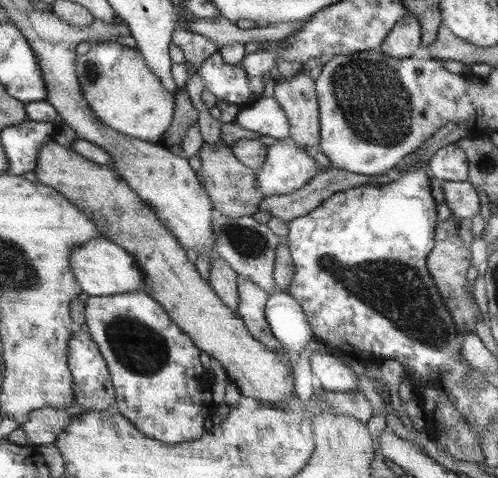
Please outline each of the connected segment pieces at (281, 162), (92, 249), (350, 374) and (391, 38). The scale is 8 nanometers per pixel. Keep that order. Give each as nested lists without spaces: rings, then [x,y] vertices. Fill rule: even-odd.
[[[290,137],[268,146],[265,165],[255,170],[257,190],[264,195],[288,195],[314,179],[318,170],[311,150],[296,145]]]
[[[106,237],[92,238],[90,242],[76,246],[72,250],[70,261],[80,287],[90,296],[116,296],[146,290],[147,276],[143,274],[139,263],[136,263],[135,257],[119,243]]]
[[[314,350],[310,365],[313,376],[320,379],[325,391],[358,390],[357,374],[331,351]]]
[[[408,13],[384,38],[381,51],[396,58],[412,57],[414,50],[421,45],[420,40],[422,40],[422,29],[420,29],[418,17]]]

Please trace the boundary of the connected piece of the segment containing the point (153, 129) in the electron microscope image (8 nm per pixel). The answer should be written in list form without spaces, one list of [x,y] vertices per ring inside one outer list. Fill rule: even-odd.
[[[108,41],[94,43],[88,52],[78,58],[78,77],[88,103],[92,110],[99,116],[102,122],[112,127],[112,130],[120,131],[128,137],[140,141],[158,143],[168,130],[174,116],[174,98],[172,92],[163,84],[158,74],[148,66],[147,60],[143,58],[131,41]]]

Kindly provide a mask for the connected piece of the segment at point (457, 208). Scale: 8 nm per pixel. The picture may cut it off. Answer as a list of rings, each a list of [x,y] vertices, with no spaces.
[[[446,181],[442,187],[445,201],[454,213],[453,216],[472,219],[481,212],[480,196],[470,182]]]

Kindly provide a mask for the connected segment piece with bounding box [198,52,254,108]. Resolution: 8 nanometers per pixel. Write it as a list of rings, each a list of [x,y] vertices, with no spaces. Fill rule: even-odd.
[[[219,52],[208,57],[198,72],[206,89],[217,99],[221,98],[237,108],[254,100],[247,71],[240,63],[228,63]]]

